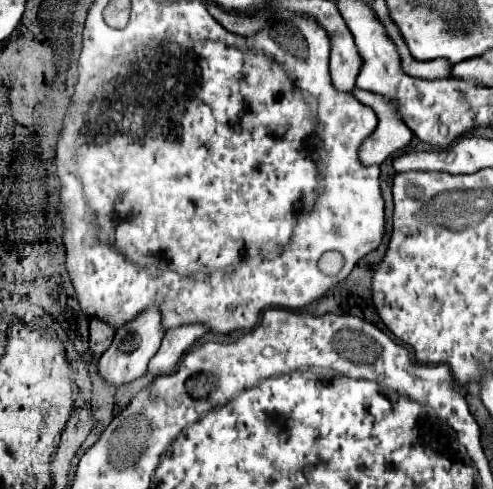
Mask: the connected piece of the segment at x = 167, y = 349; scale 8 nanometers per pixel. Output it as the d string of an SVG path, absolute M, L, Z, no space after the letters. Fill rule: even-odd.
M187 324L179 326L175 330L169 330L161 342L161 348L157 354L151 358L147 372L151 376L161 376L161 374L171 374L179 362L179 358L191 348L195 340L199 340L207 332L205 326L201 324Z

